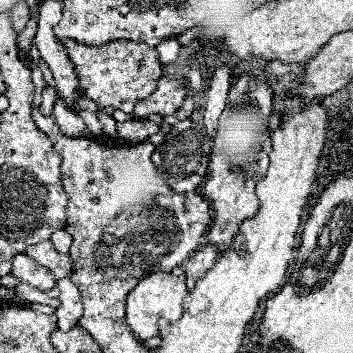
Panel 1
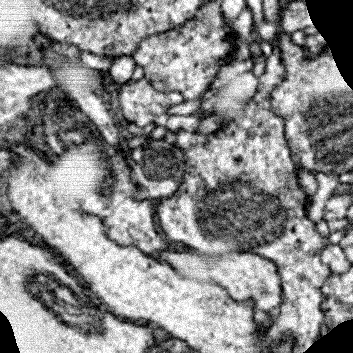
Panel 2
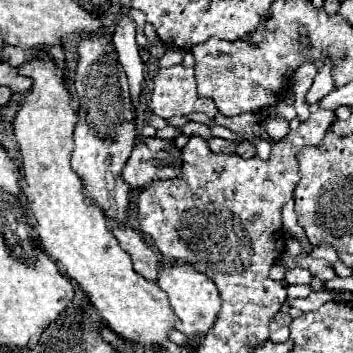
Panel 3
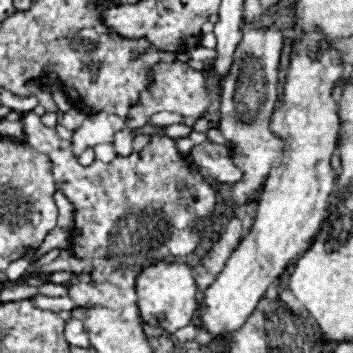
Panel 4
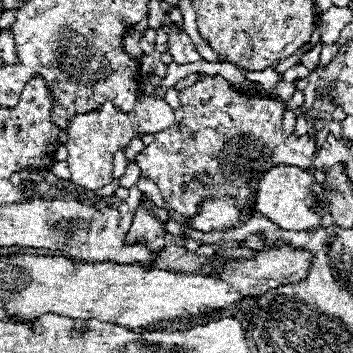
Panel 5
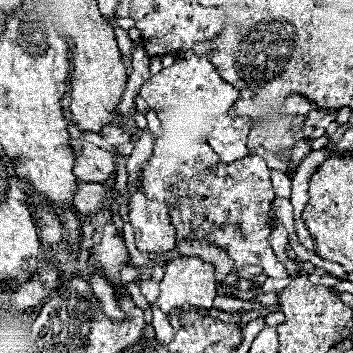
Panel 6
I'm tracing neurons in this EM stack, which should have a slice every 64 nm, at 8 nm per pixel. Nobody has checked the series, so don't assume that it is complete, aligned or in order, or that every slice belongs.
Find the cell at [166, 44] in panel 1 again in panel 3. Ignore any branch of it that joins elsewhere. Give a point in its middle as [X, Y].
[173, 57]

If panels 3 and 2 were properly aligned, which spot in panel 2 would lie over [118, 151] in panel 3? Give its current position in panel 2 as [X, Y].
[113, 180]

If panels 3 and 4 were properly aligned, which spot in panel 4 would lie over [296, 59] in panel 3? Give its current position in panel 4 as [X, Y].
[56, 59]

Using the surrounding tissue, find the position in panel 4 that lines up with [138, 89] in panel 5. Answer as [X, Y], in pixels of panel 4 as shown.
[101, 117]

